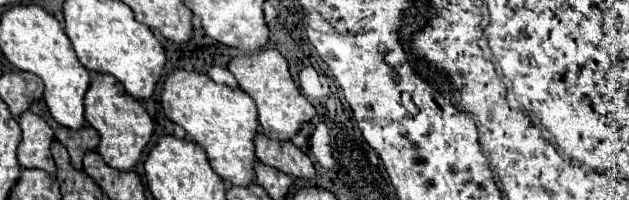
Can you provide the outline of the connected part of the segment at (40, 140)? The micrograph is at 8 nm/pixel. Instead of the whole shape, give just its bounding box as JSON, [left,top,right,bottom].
[17,113,55,175]

